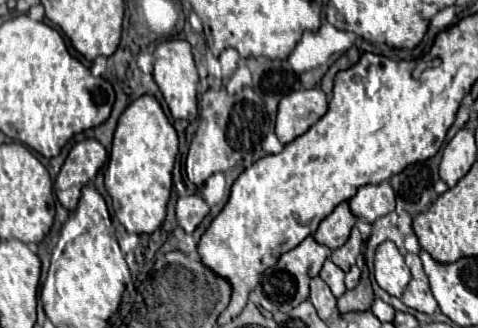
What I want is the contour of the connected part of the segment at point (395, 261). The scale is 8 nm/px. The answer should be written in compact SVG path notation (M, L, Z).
M383 242L375 252L375 280L391 296L401 296L411 282L411 272L393 242Z

